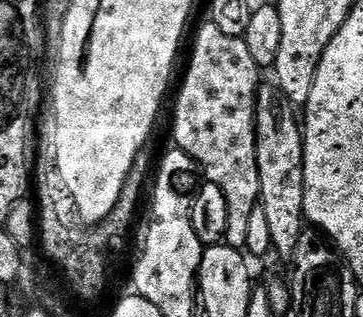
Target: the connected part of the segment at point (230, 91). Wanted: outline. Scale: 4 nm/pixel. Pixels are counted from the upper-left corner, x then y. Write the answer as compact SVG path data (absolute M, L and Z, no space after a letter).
M211 22L204 23L194 40L194 53L186 68L186 81L174 108L174 140L198 164L209 183L220 186L228 202L227 237L248 234L252 210L259 204L254 107L263 73L252 59L243 37L228 37Z

